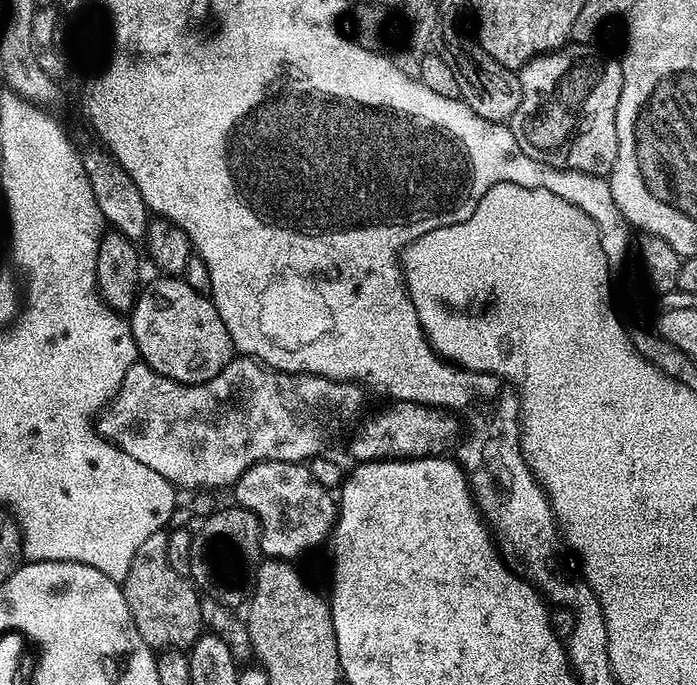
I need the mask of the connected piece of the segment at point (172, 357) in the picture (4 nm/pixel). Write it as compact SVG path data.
M160 278L137 295L130 313L132 337L139 359L155 372L183 384L214 378L234 359L232 339L215 303L192 289L183 278Z

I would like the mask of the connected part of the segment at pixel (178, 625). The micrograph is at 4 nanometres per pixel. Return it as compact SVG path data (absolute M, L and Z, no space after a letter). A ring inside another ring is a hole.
M164 530L155 532L146 538L146 542L142 542L142 546L138 546L138 554L134 554L134 562L130 562L130 570L122 587L126 606L130 606L130 614L134 618L134 626L138 626L138 634L142 634L152 649L188 650L202 635L202 596L193 581L172 565L168 557L168 534Z

